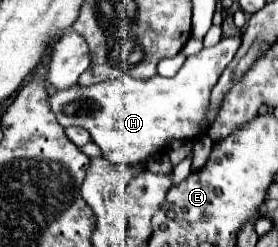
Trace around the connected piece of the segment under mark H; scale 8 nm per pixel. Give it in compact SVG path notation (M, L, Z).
M224 37L212 47L186 57L180 71L166 79L154 75L150 79L132 79L122 75L114 81L102 81L90 87L74 85L50 97L50 107L62 127L82 127L92 135L92 141L102 149L102 157L116 165L140 163L150 155L168 149L174 141L194 141L202 135L210 93L218 83L224 67L234 59L242 39Z

